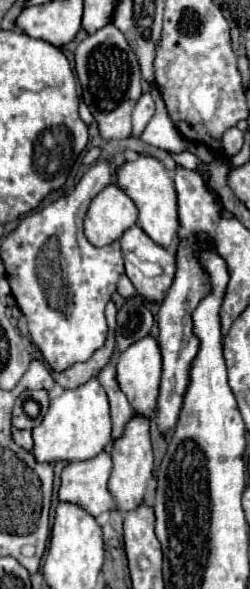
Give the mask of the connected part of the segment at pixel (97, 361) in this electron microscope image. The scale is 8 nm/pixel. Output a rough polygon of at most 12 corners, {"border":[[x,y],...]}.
{"border":[[108,302],[106,344],[88,362],[52,374],[62,388],[78,388],[110,362],[116,350],[116,310]]}

